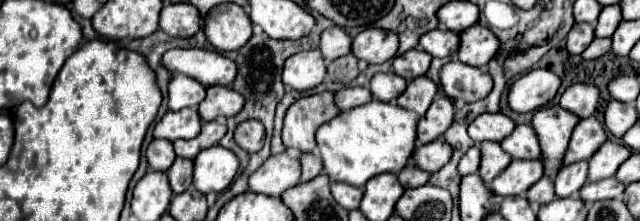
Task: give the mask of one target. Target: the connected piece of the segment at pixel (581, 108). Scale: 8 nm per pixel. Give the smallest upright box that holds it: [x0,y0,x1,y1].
[558,83,598,119]

